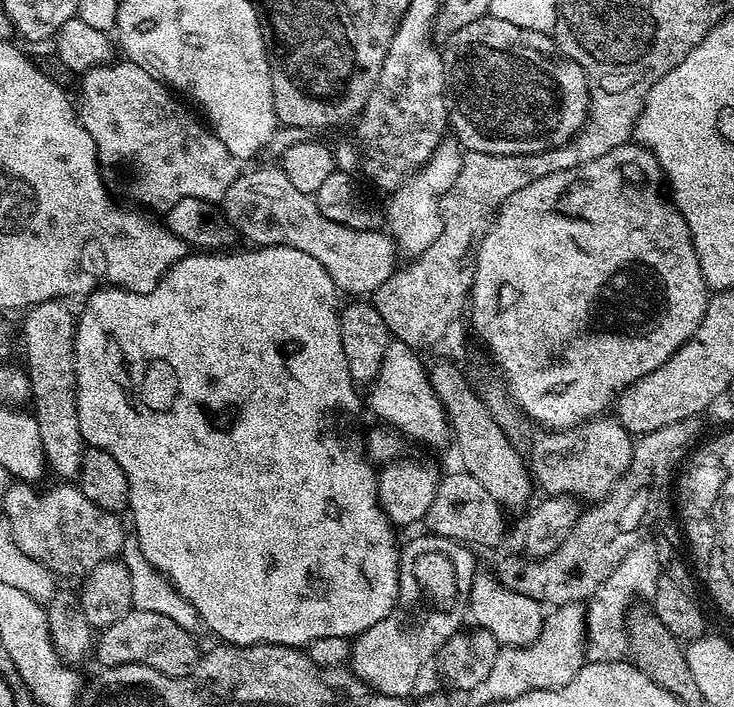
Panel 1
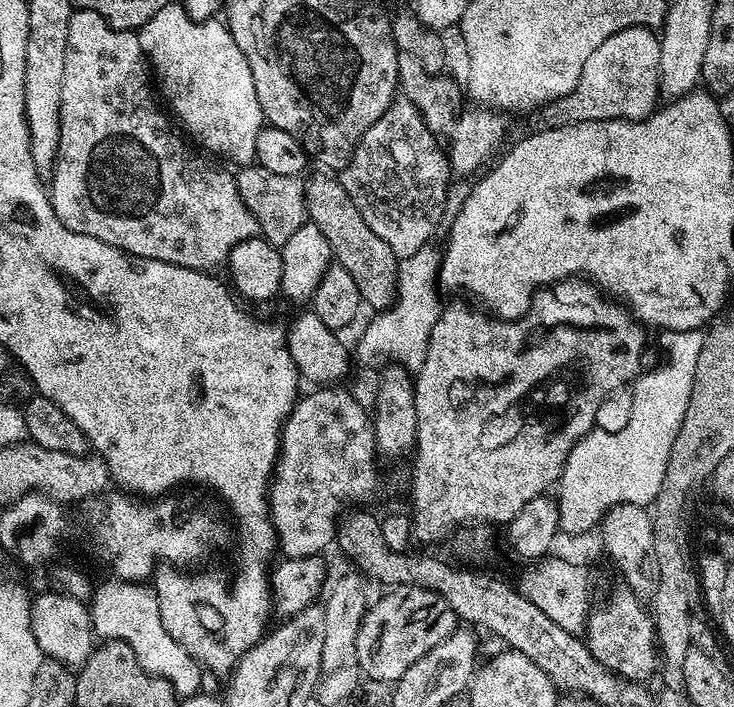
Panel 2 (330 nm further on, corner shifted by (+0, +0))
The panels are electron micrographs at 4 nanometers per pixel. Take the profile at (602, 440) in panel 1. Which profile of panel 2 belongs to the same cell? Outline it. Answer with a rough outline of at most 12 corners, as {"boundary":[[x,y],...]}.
{"boundary":[[626,586],[588,614],[590,654],[623,680],[658,668],[649,609]]}

